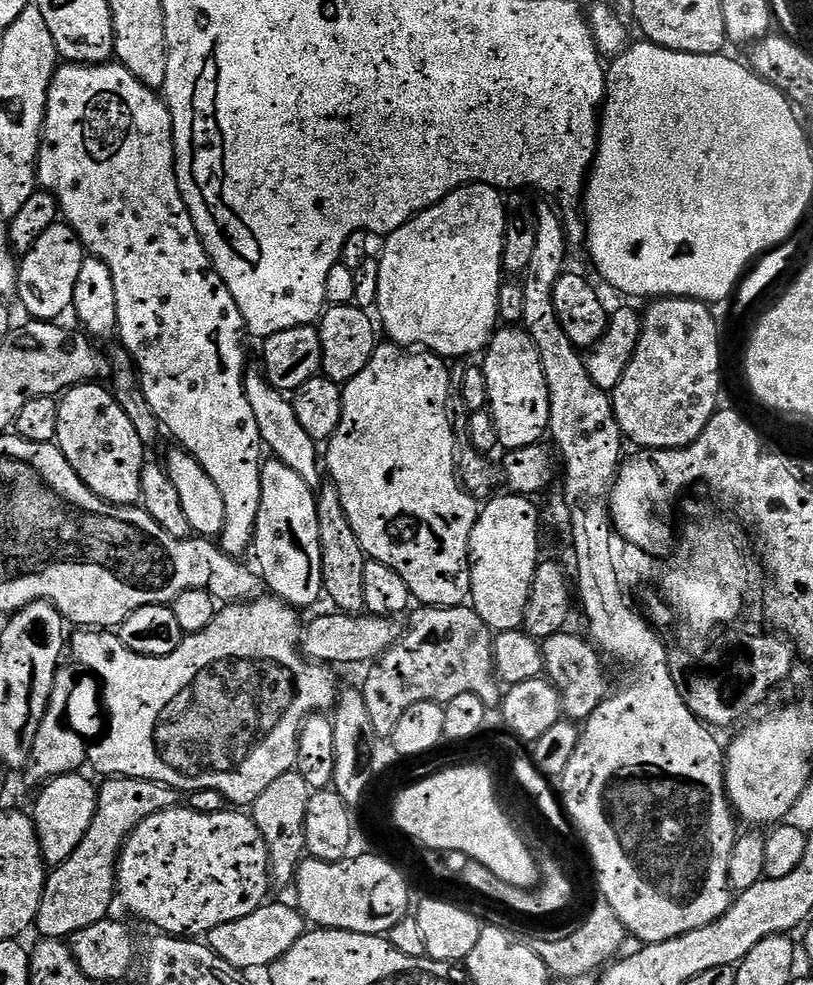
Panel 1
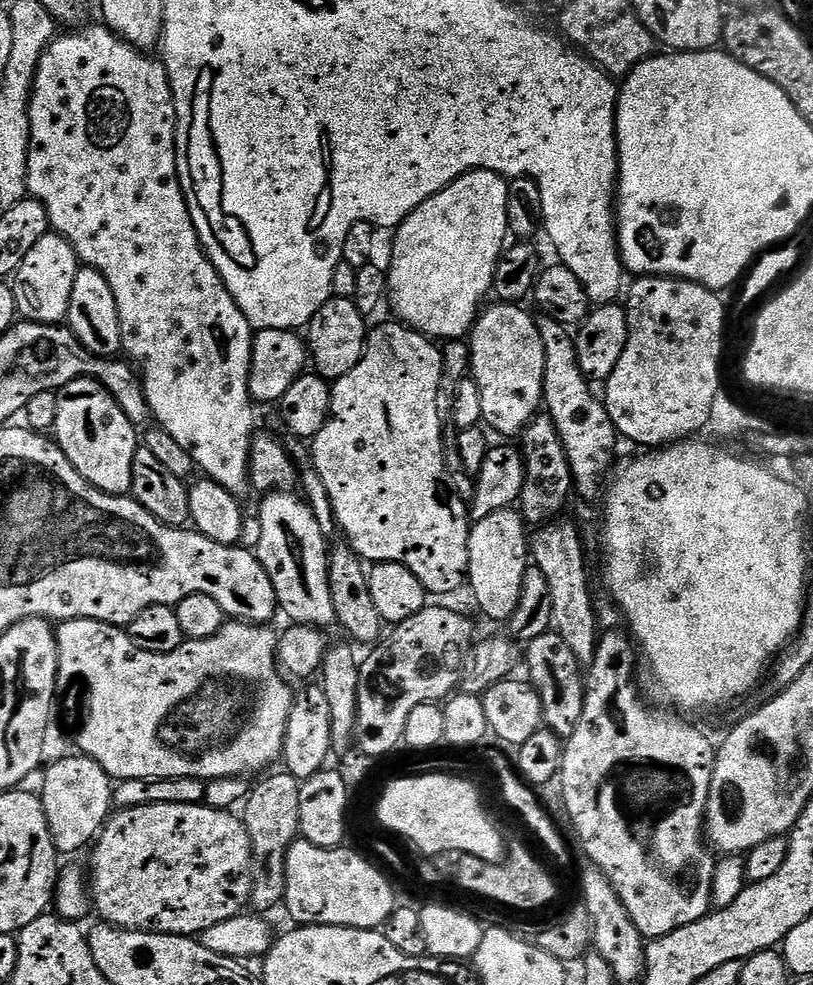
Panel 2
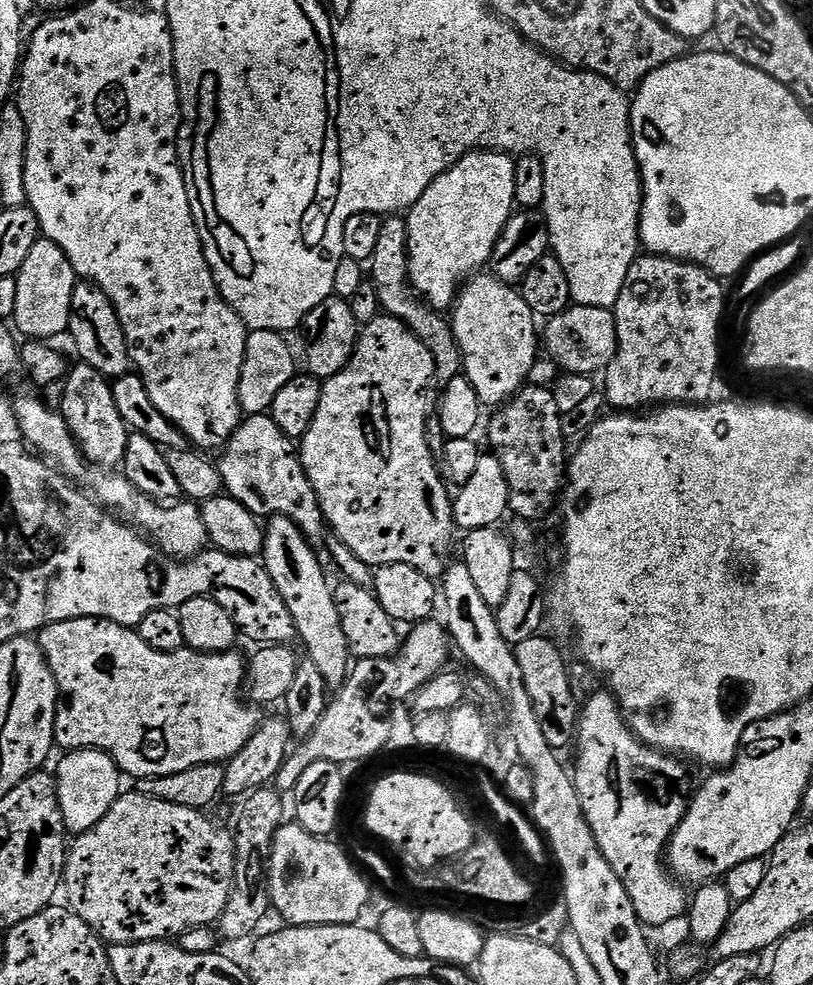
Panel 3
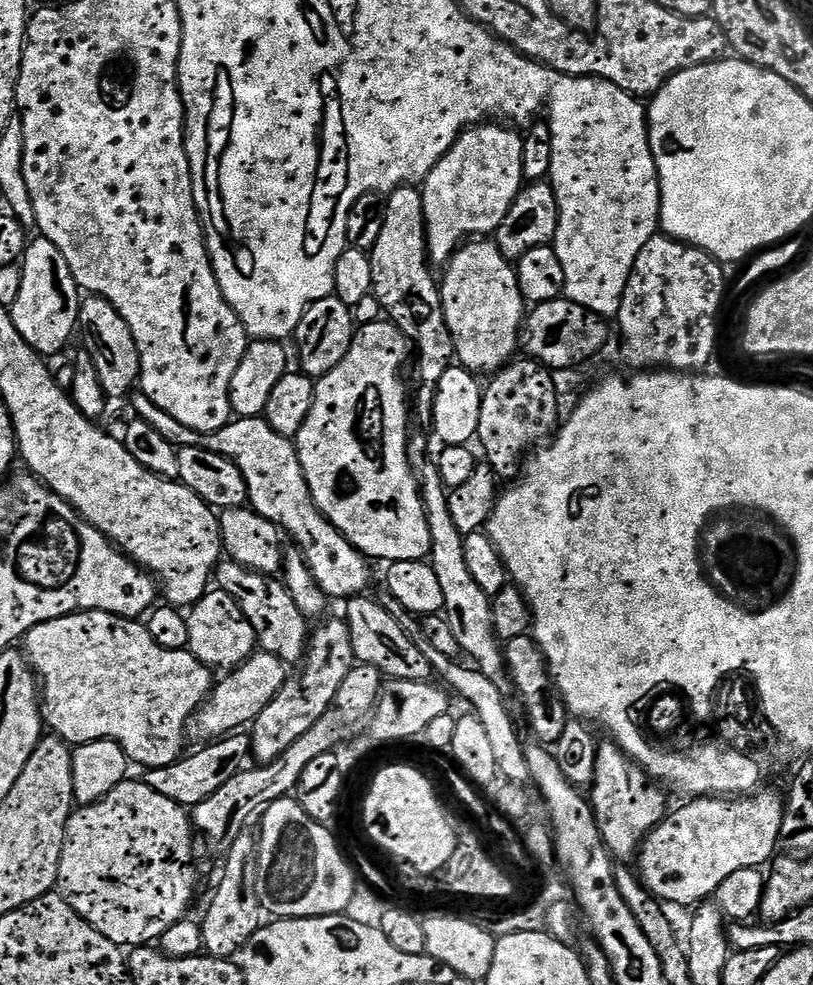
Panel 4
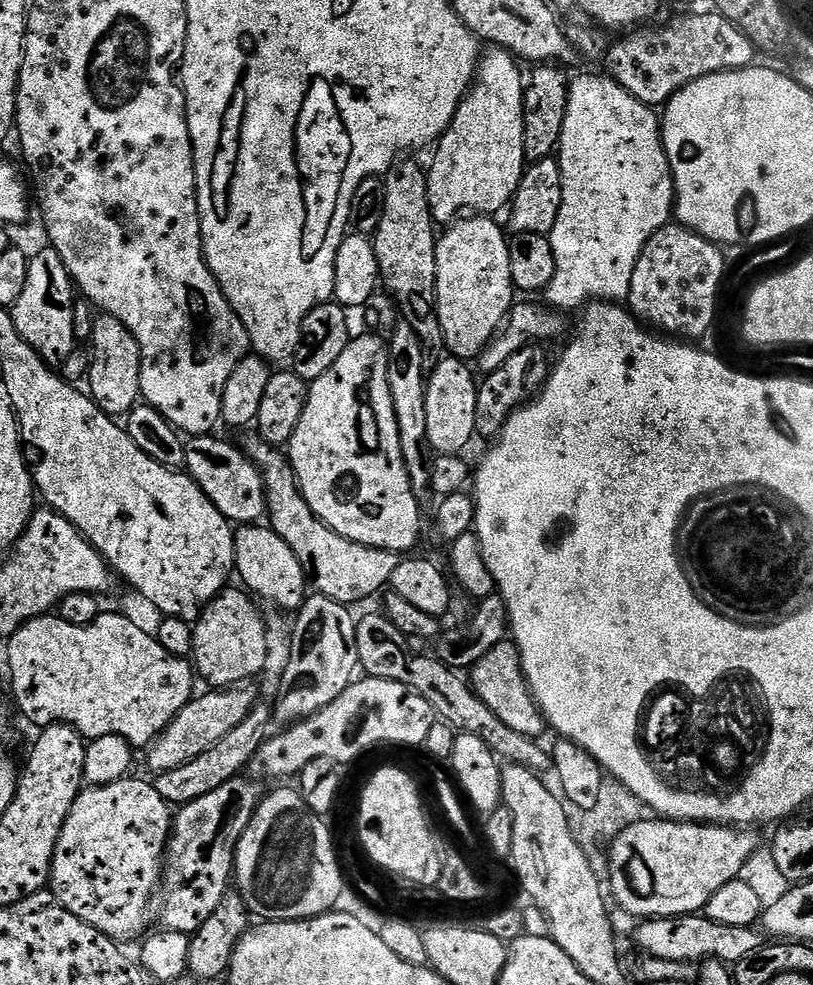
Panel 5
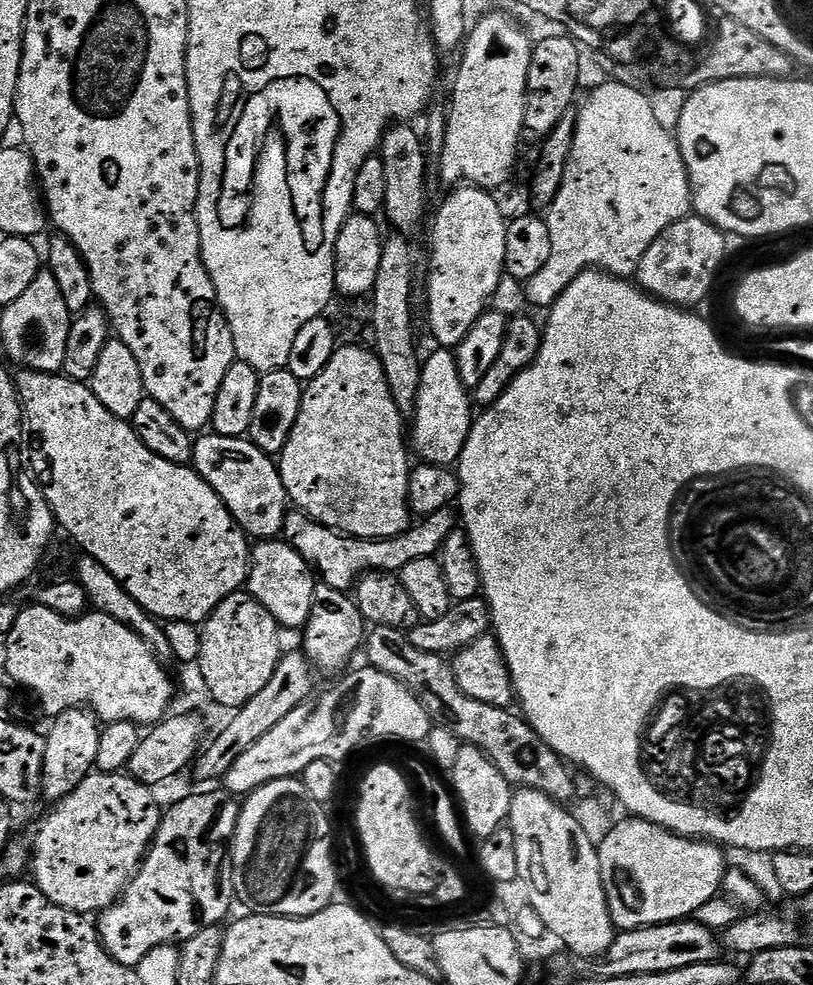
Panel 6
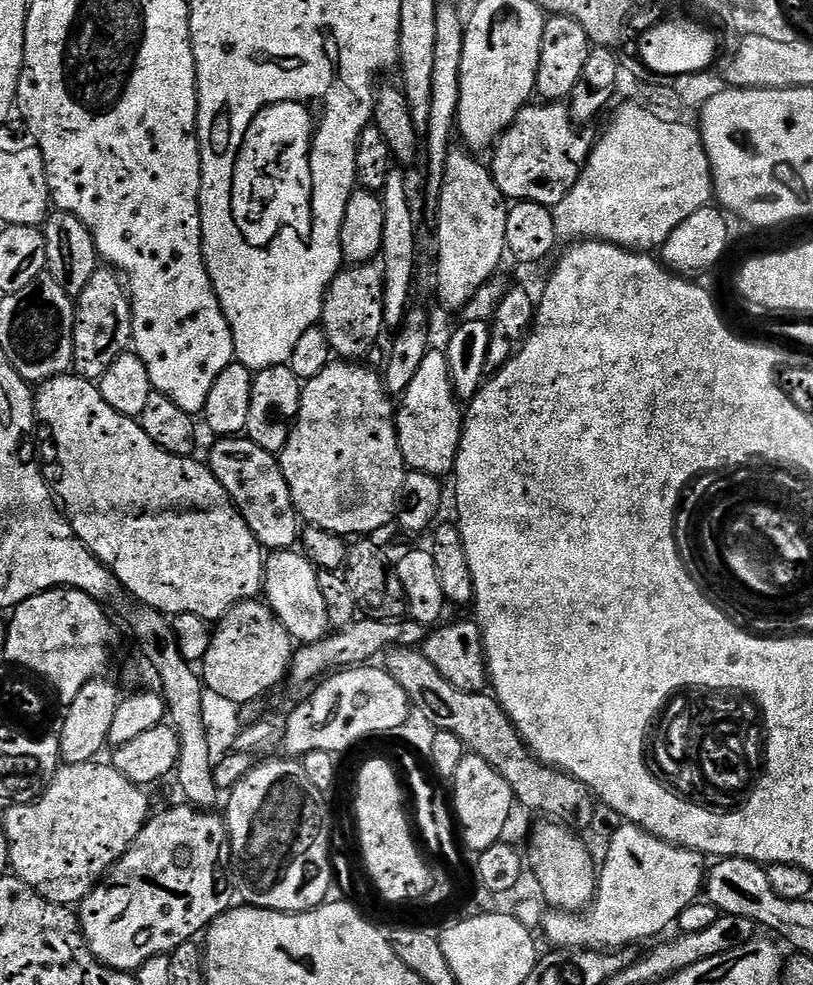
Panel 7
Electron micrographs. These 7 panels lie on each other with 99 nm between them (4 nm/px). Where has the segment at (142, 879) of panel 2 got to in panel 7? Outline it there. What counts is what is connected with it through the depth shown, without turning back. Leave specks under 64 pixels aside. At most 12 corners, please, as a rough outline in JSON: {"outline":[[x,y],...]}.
{"outline":[[111,763],[60,766],[2,820],[11,871],[76,906],[150,819]]}

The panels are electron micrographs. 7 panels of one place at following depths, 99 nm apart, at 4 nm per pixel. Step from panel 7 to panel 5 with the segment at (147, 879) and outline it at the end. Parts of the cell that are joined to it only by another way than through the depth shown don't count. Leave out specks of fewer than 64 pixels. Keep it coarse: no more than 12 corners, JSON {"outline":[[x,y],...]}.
{"outline":[[237,778],[175,813],[159,897],[195,934],[234,880],[236,844],[266,795]]}

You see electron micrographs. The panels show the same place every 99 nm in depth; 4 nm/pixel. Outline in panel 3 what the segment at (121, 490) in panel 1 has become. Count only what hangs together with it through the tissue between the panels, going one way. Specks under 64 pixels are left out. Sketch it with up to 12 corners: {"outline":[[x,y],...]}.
{"outline":[[80,362],[58,411],[89,464],[124,462],[109,377]]}

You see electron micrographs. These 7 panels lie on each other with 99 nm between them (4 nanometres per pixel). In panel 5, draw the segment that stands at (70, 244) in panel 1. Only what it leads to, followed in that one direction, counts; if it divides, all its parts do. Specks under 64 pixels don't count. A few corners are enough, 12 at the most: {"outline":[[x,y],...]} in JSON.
{"outline":[[51,246],[10,311],[49,366],[78,348],[72,275]]}

